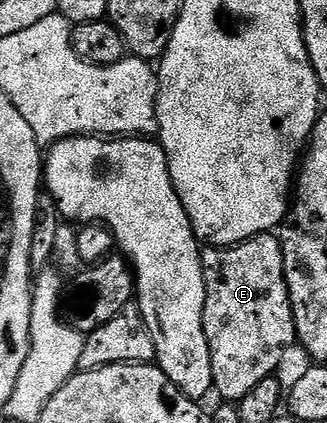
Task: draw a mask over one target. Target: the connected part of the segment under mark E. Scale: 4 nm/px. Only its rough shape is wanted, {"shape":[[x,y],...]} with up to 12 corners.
{"shape":[[280,240],[205,246],[212,386],[239,401],[297,342]]}

